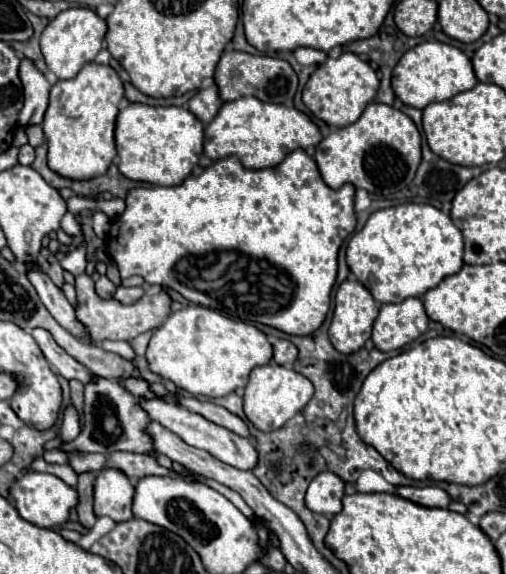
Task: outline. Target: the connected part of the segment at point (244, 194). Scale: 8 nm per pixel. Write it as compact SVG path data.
M303 149L291 151L277 167L259 169L259 171L247 169L237 157L231 155L231 157L219 159L213 165L209 165L199 177L195 177L195 175L187 177L177 187L131 189L125 199L127 209L111 225L111 231L107 237L107 247L109 247L109 255L117 263L123 279L131 277L131 275L141 275L147 283L171 287L171 289L179 291L185 299L189 299L197 305L215 309L221 315L235 317L235 319L241 319L247 323L265 323L265 325L271 325L289 335L311 335L313 331L317 331L321 327L321 323L327 317L327 311L331 305L331 291L333 291L335 277L337 277L337 253L339 253L339 247L343 245L343 241L347 239L347 235L353 233L353 229L355 229L353 197L355 197L355 187L351 183L345 183L341 189L327 187L325 181L321 179L317 163Z

